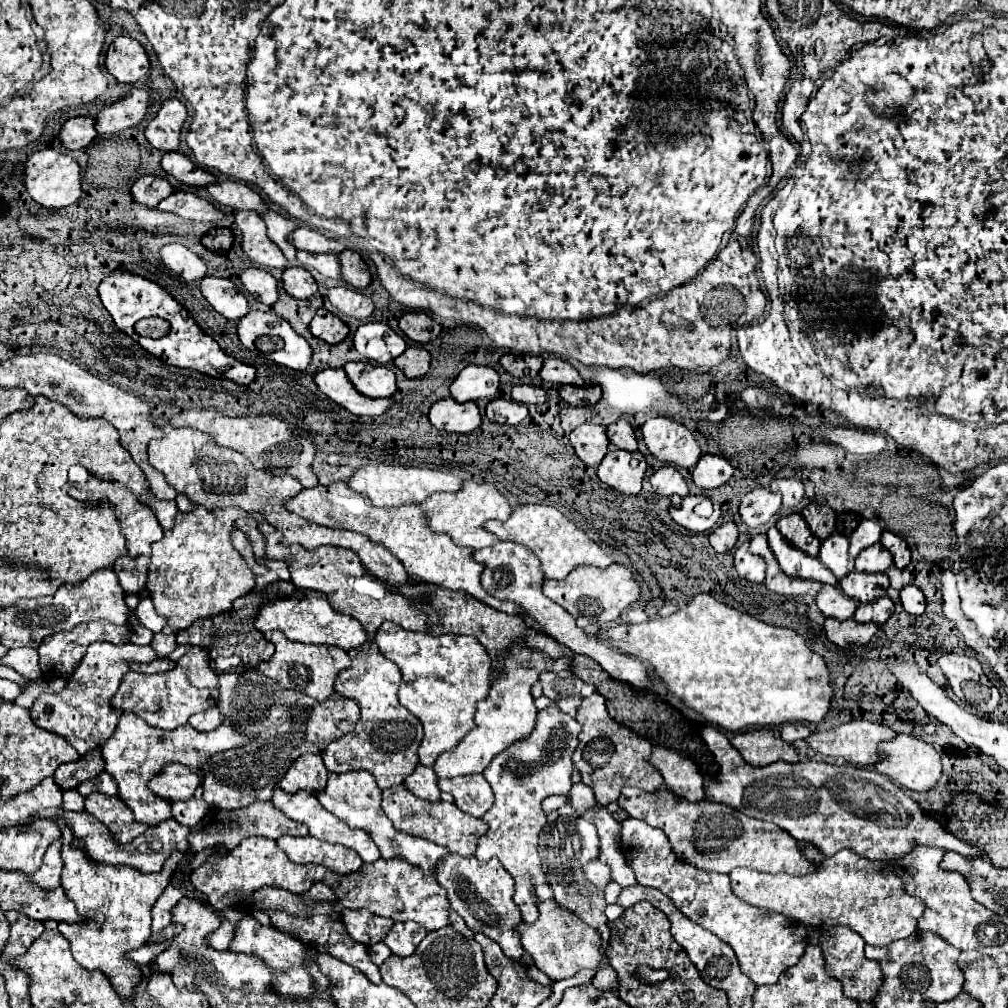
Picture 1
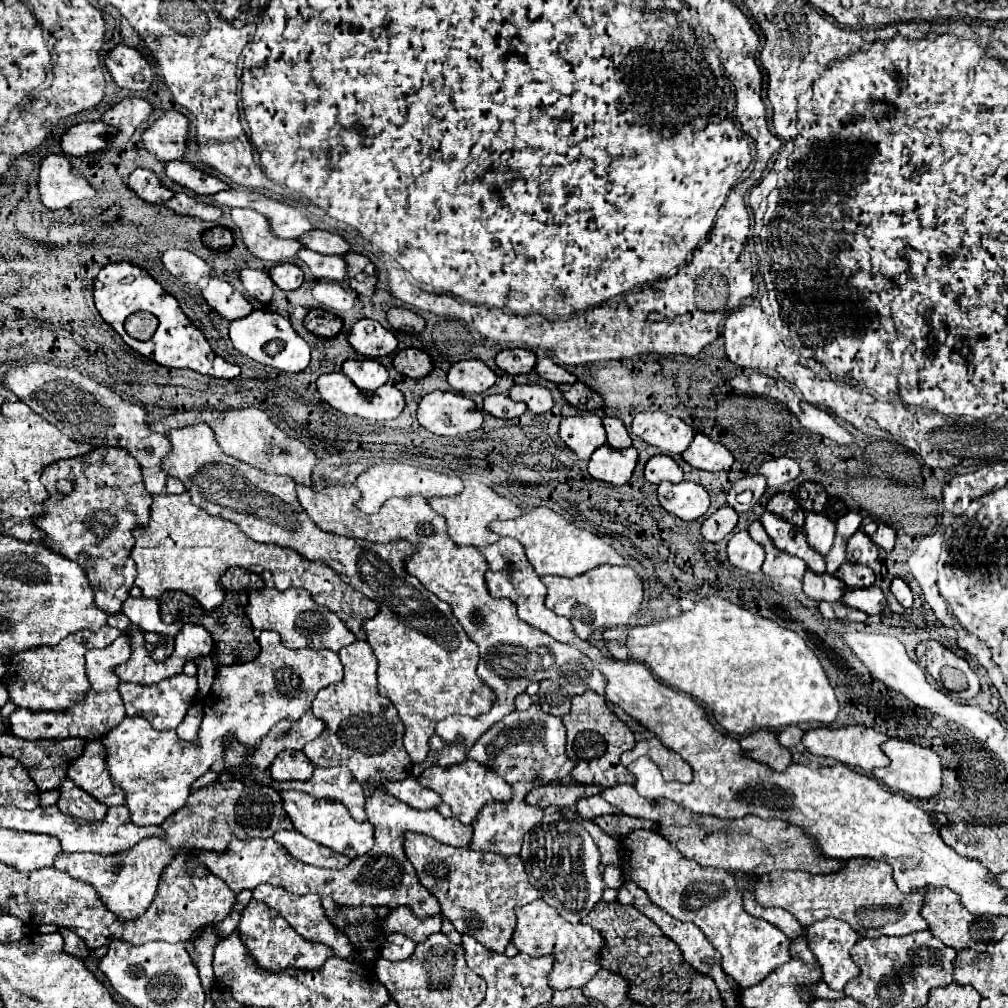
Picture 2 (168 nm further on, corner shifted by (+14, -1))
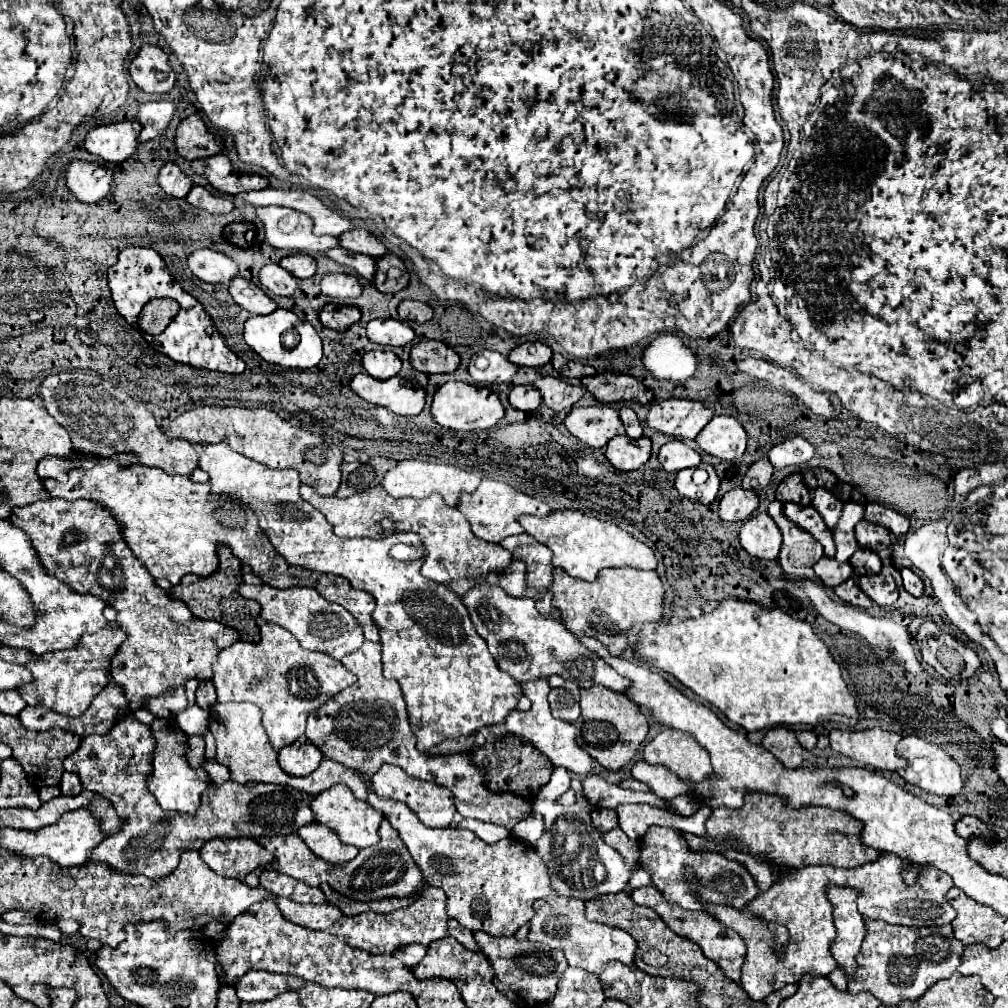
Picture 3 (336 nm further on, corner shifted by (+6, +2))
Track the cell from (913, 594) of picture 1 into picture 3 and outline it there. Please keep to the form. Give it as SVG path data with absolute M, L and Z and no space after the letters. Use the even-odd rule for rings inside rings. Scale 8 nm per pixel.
M902 569L902 579L904 579L904 589L914 595L914 597L920 597L924 593L924 583L922 579L912 571L912 569Z

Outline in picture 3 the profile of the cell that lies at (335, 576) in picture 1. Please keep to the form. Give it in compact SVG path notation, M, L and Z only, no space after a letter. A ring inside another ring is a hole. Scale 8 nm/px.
M88 459L84 465L82 463L84 461L68 471L66 483L44 479L44 489L50 497L66 501L90 499L110 511L122 525L126 545L154 579L168 579L172 585L178 585L188 573L208 577L218 567L218 545L230 545L232 553L242 563L248 563L256 575L264 577L270 571L272 587L314 587L324 599L348 609L362 627L366 639L378 635L372 621L374 597L370 593L354 589L344 577L338 575L290 567L288 561L272 549L272 543L258 525L256 513L250 507L232 501L228 495L210 493L210 483L194 483L186 475L170 475L162 469L140 463L126 467L112 459Z

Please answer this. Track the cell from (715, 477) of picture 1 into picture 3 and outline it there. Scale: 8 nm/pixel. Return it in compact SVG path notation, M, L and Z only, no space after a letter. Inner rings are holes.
M716 415L696 437L696 443L710 455L736 461L744 455L748 435L746 429L730 415Z

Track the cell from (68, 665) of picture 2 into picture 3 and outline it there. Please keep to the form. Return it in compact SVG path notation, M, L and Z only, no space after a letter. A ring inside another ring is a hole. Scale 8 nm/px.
M116 621L108 623L94 635L84 635L80 645L74 649L64 649L56 653L44 653L36 661L30 661L26 667L34 675L34 683L24 685L20 695L28 705L44 705L52 711L64 713L68 717L80 717L92 703L92 699L108 685L110 675L110 659L118 651L118 645L126 639L126 633L116 625Z

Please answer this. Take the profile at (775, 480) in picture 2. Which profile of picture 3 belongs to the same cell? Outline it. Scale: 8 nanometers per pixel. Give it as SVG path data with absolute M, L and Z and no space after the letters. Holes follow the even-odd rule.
M802 437L786 439L768 451L768 459L774 467L806 465L814 457L814 445Z

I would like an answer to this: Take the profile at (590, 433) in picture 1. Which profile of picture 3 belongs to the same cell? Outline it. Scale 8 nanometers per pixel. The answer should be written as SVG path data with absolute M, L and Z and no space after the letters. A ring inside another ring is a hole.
M608 405L572 407L564 419L566 429L590 447L604 447L612 437L622 433L618 409Z

